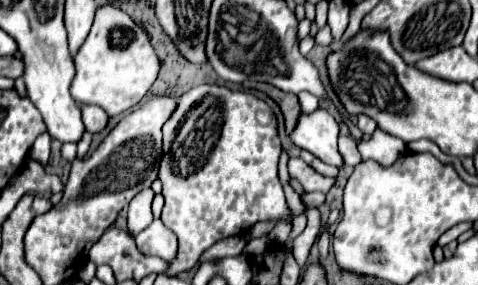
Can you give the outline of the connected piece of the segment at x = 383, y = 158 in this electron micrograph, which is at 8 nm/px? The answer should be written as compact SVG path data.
M376 130L370 140L362 140L358 144L358 152L362 160L374 160L382 166L390 166L406 152L406 142L392 134Z

